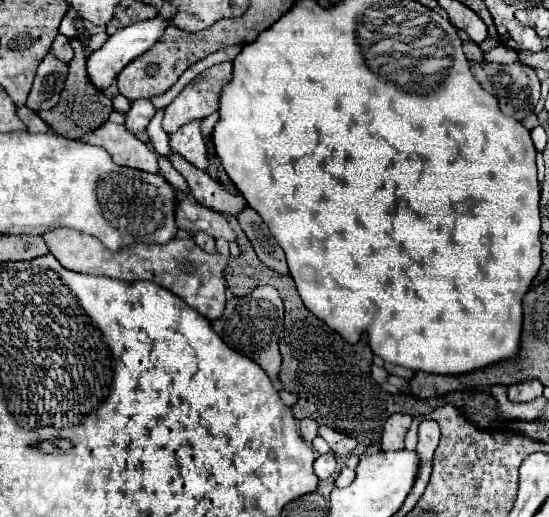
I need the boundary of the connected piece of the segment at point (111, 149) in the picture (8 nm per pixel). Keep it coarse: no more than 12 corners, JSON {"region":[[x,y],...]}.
{"region":[[112,121],[80,141],[104,147],[116,165],[160,171],[156,153]]}

